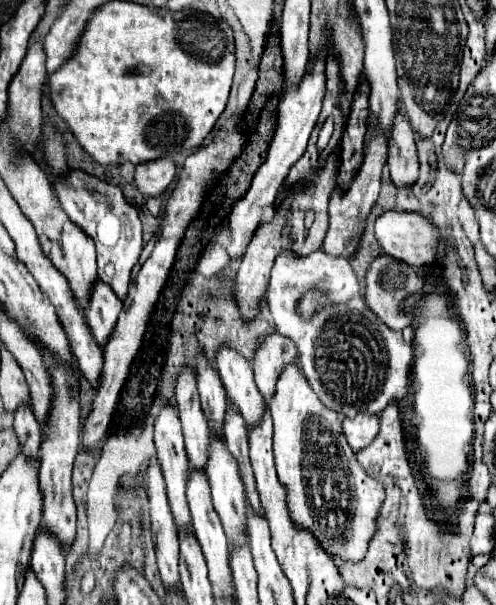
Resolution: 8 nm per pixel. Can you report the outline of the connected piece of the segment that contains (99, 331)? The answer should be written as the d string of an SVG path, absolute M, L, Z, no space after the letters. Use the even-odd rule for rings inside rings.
M96 282L86 308L86 322L100 346L106 344L106 336L110 336L110 328L114 328L118 322L120 310L122 300L112 292L112 288L108 284Z

